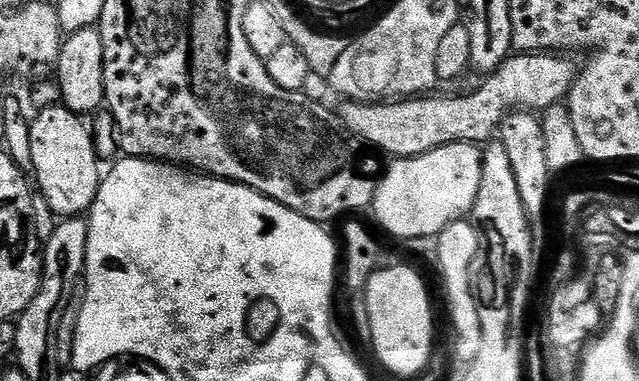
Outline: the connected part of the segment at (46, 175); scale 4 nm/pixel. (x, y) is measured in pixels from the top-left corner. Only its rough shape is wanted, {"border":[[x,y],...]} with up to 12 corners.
{"border":[[62,104],[30,121],[38,193],[59,218],[102,180],[90,127]]}

